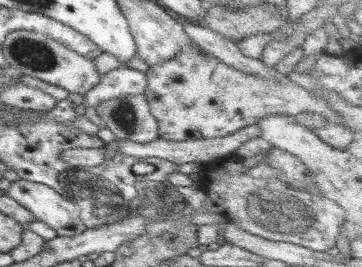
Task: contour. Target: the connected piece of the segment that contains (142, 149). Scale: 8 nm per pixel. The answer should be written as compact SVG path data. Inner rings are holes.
M251 125L246 126L245 128L240 128L239 130L236 130L236 132L233 132L233 134L220 138L187 140L182 142L156 139L149 142L149 144L139 144L133 141L118 141L117 151L115 153L140 159L155 157L172 162L174 165L185 164L185 162L197 162L202 166L204 163L207 163L214 158L219 158L220 156L225 156L234 152L234 150L239 148L239 146L243 145L245 142L259 137L259 130L260 128L257 125Z

